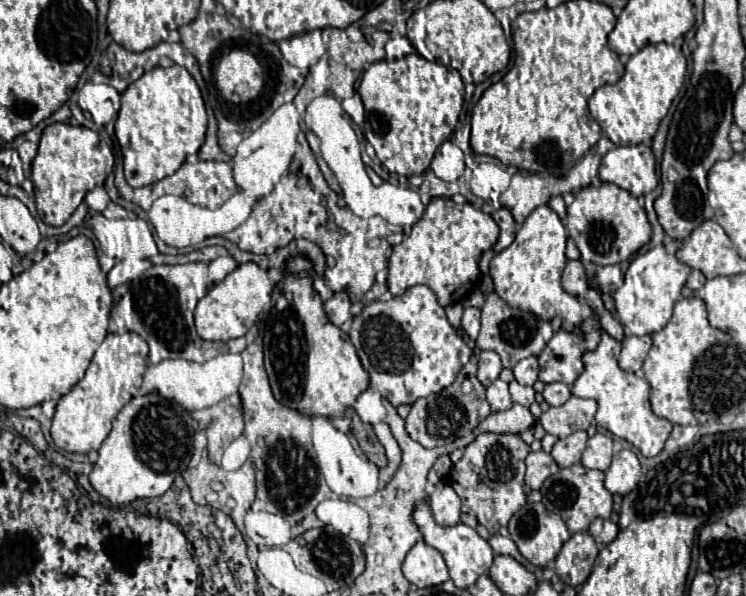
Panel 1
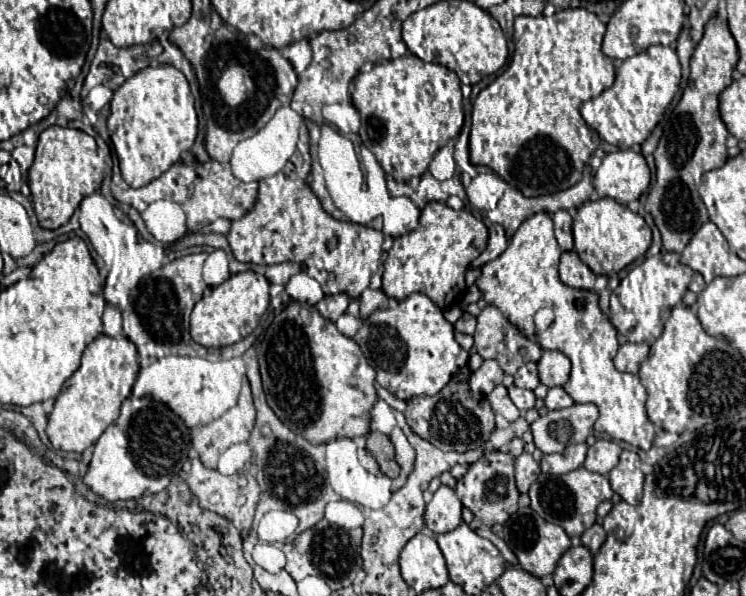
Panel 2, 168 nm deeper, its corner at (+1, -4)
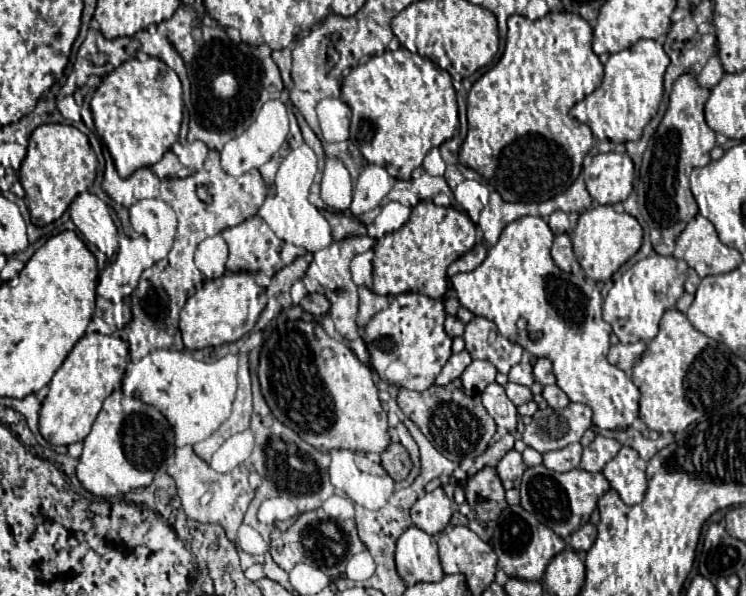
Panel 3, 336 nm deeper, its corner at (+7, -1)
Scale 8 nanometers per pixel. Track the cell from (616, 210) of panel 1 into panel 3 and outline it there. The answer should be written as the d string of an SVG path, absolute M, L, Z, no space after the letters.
M609 205L587 209L579 217L577 227L571 231L571 241L577 261L583 267L585 277L593 281L609 281L611 275L639 251L641 239L643 239L643 229L637 223L637 219L627 213L617 213Z

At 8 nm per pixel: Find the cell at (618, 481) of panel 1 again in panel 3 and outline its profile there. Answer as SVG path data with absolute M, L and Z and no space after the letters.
M621 447L617 457L613 457L603 469L607 481L627 505L641 503L647 491L645 471L637 467L637 461L639 461L639 453L635 449Z

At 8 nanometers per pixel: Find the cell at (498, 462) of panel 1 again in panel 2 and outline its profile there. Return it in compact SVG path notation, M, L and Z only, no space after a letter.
M485 450L485 454L469 464L467 472L463 478L457 480L455 488L461 504L473 512L475 518L479 518L485 526L493 524L505 524L511 514L517 512L517 500L519 500L519 490L515 486L515 458L509 452L501 450Z

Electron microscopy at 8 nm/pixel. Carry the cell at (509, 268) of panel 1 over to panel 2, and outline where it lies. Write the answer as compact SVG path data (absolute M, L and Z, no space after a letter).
M535 214L519 226L507 250L483 266L477 286L487 304L497 306L503 316L517 326L521 326L521 322L533 322L539 308L551 308L555 312L553 324L543 332L537 330L535 338L543 348L561 350L571 360L571 376L563 386L565 392L575 402L593 402L599 408L599 420L595 422L597 432L607 432L615 440L649 450L657 432L645 412L647 392L639 376L623 374L613 366L613 356L619 348L617 330L599 310L595 292L575 290L559 280L559 258L561 248L555 240L551 214Z

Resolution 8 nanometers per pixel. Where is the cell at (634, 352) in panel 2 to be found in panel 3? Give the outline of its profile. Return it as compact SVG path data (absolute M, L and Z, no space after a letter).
M637 341L637 343L631 343L631 345L623 345L623 343L617 343L609 349L609 363L619 367L621 371L625 371L627 375L631 373L635 361L643 355L645 351L645 343L643 341Z

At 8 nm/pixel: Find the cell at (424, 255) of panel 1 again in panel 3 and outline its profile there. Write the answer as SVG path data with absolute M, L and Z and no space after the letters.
M421 201L413 207L409 221L393 233L377 239L373 251L373 287L377 295L399 295L407 291L425 293L441 299L447 291L447 267L477 241L477 229L467 213L453 207L437 207L433 201Z

